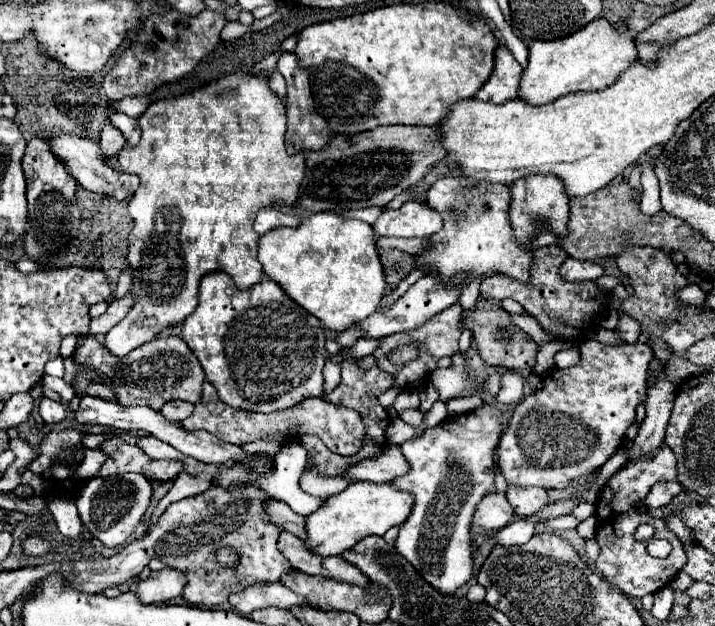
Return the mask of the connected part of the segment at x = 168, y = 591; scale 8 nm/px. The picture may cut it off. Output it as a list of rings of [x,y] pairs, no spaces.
[[[164,566],[162,570],[152,572],[146,580],[142,580],[138,584],[136,596],[144,604],[164,604],[172,598],[182,596],[182,590],[184,590],[186,582],[188,580],[186,580],[184,572],[180,572],[176,568],[170,568],[170,566]]]

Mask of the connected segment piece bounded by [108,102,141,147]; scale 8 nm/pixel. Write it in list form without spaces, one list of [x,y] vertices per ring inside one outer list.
[[[109,102],[108,110],[111,113],[109,119],[111,123],[122,132],[125,137],[126,146],[135,147],[141,137],[141,130],[137,125],[137,120],[118,112],[116,105],[116,102]]]

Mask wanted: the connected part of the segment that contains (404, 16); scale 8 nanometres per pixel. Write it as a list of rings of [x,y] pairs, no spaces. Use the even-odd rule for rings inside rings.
[[[422,2],[422,4],[394,4],[394,6],[378,8],[378,10],[356,14],[356,16],[306,26],[300,32],[294,54],[298,56],[300,68],[306,68],[310,72],[310,86],[312,86],[312,98],[314,98],[316,112],[330,124],[334,134],[352,136],[356,132],[366,132],[366,130],[374,130],[378,126],[388,126],[388,124],[410,124],[410,126],[434,126],[434,124],[438,124],[440,118],[446,114],[446,108],[450,104],[454,104],[458,100],[466,100],[468,96],[474,96],[480,90],[480,86],[488,80],[492,66],[494,66],[492,58],[494,58],[496,46],[498,46],[498,40],[494,38],[494,34],[490,32],[490,28],[484,20],[464,18],[462,14],[458,14],[456,8],[442,4],[442,2]]]

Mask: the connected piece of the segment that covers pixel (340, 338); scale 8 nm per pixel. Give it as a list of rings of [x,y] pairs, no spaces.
[[[349,328],[340,334],[338,333],[335,341],[337,341],[342,348],[344,348],[352,346],[352,344],[360,338],[361,333],[356,328]]]

